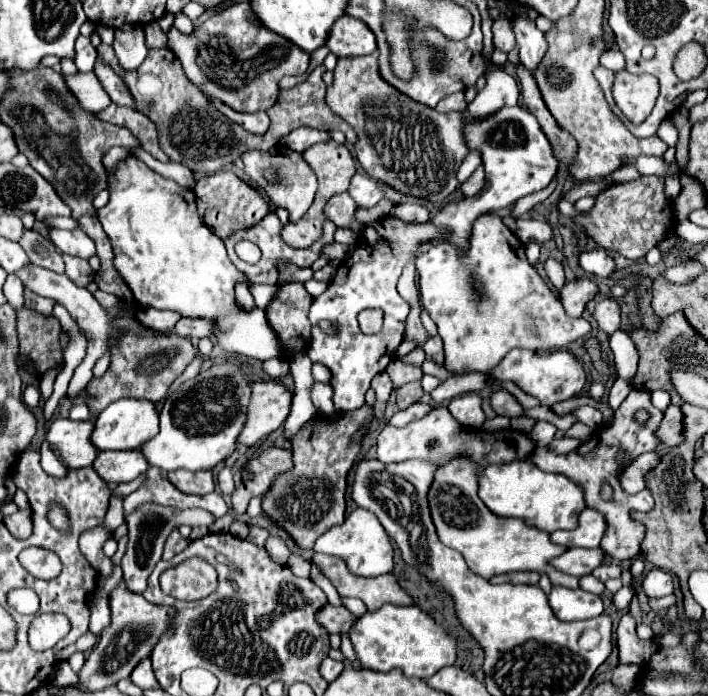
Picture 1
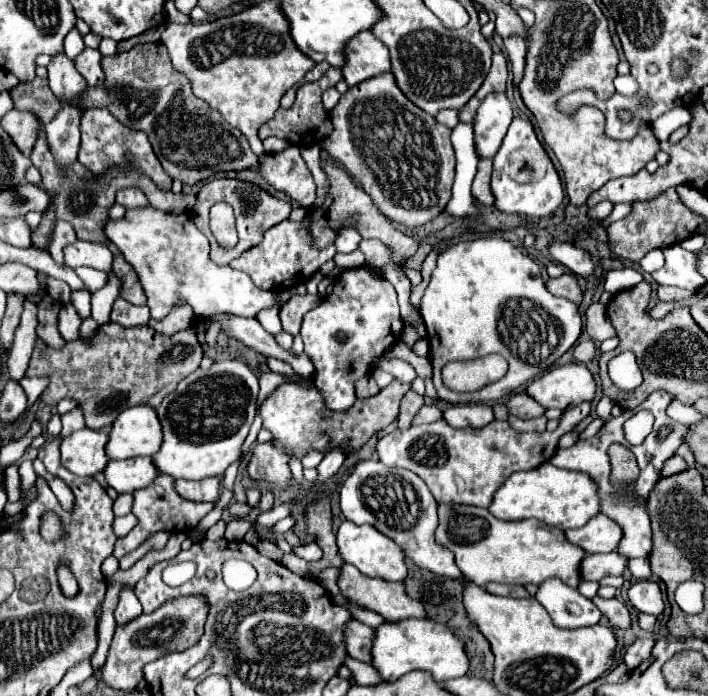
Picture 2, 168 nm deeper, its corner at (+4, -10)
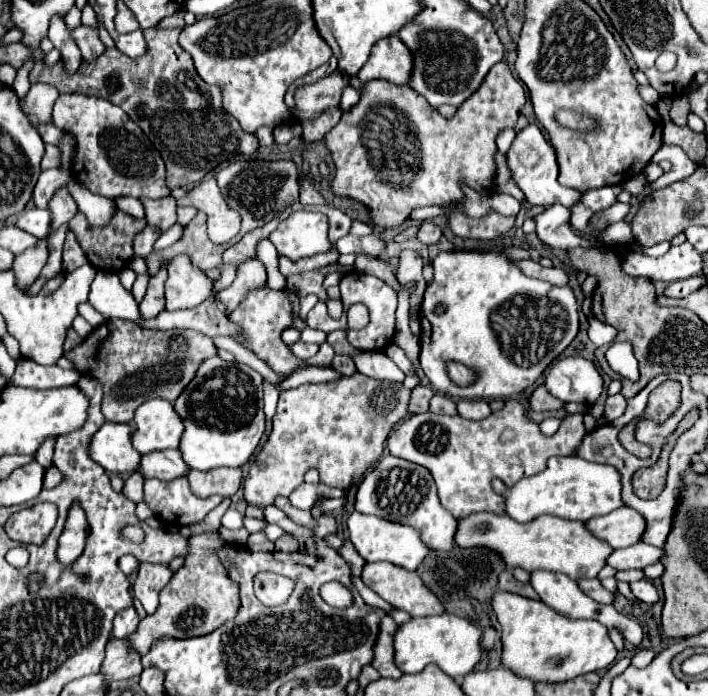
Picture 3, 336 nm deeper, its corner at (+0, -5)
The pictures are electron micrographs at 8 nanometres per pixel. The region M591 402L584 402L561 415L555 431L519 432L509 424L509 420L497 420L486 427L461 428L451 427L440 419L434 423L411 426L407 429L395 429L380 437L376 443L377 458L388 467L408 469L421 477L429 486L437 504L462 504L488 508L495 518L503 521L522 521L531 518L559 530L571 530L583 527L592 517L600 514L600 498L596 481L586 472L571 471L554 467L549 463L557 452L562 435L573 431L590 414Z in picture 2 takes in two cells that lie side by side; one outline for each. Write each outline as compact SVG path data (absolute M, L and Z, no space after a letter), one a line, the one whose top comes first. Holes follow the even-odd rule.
M584 402L564 411L557 429L552 432L519 432L511 427L509 420L497 419L480 428L457 429L451 427L445 418L407 429L398 428L380 437L376 443L376 459L388 467L408 469L421 477L437 504L489 508L495 492L510 475L549 462L557 452L561 436L573 431L590 414L591 405L591 402Z
M546 462L535 469L510 475L495 492L488 510L499 520L513 522L535 518L565 531L583 527L600 514L600 498L596 481L586 472L561 469Z

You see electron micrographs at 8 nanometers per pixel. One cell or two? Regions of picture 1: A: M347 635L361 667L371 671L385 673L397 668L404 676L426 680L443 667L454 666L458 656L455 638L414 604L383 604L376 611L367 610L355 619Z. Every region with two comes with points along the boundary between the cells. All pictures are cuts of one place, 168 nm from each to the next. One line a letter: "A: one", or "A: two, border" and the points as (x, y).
A: one

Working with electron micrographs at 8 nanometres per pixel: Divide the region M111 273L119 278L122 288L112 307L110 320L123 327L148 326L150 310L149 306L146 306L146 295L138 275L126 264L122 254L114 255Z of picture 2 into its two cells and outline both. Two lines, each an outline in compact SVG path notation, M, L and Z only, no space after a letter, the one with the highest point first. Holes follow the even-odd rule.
M116 254L112 263L112 274L119 278L122 284L120 296L129 303L137 306L146 306L147 299L136 272L126 264L122 254Z
M119 296L112 307L110 320L114 323L120 323L123 327L148 326L150 320L149 306L133 305Z

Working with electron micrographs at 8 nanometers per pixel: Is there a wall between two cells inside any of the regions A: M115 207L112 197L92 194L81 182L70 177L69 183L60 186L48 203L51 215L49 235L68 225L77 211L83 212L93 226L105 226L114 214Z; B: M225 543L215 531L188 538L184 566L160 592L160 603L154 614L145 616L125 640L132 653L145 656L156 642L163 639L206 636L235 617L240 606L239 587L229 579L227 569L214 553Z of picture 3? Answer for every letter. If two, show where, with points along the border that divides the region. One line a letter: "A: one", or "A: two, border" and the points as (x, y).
A: two, border (66, 185), (65, 187), (78, 210)
B: one

